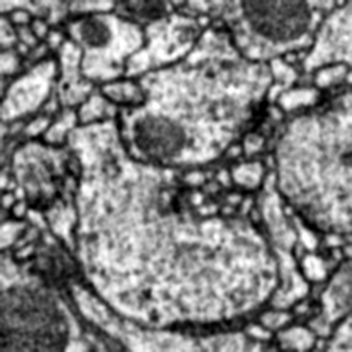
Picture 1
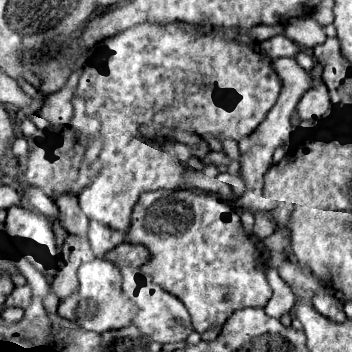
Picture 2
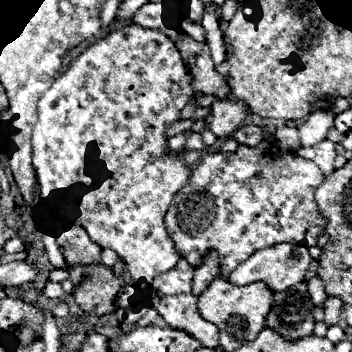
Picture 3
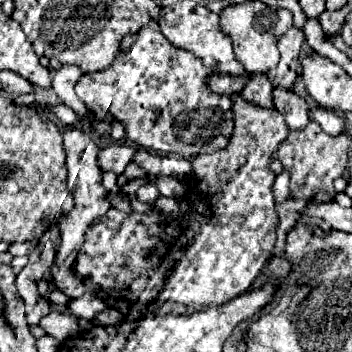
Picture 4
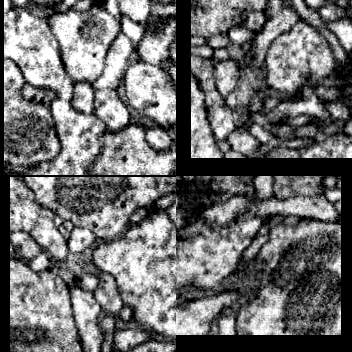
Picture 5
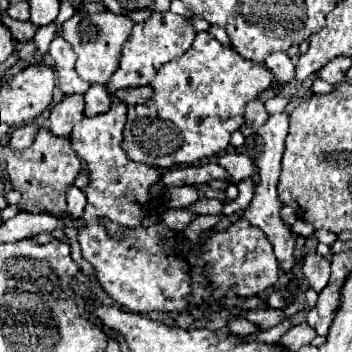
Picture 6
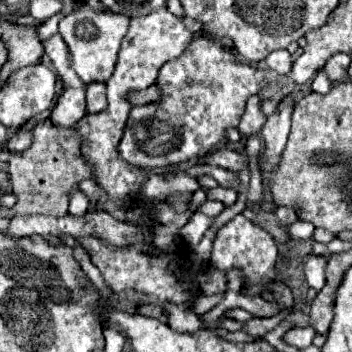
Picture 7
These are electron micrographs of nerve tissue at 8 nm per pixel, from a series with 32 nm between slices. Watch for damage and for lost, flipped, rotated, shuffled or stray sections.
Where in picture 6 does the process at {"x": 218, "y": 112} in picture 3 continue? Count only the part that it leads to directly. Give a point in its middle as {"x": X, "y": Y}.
{"x": 239, "y": 166}

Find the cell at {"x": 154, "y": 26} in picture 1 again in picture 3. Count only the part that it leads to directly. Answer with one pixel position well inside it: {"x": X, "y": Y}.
{"x": 280, "y": 267}

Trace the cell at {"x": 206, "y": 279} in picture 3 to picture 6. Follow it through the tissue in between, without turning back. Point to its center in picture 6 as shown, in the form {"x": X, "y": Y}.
{"x": 137, "y": 96}

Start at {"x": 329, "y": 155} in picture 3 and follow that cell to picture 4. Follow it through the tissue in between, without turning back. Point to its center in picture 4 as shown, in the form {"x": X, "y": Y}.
{"x": 65, "y": 79}

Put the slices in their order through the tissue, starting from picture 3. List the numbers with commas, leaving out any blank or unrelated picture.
3, 1, 2, 4, 6, 5, 7

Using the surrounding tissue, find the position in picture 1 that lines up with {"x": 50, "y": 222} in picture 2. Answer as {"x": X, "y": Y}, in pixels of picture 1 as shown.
{"x": 42, "y": 112}

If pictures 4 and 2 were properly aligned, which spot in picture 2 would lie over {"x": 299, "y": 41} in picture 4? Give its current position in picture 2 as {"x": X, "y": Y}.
{"x": 54, "y": 283}

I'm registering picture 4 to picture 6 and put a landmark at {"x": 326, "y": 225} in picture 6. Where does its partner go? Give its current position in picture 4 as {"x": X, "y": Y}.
{"x": 21, "y": 236}

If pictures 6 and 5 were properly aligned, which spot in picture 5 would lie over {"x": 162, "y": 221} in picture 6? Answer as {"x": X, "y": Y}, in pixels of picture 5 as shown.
{"x": 178, "y": 203}

